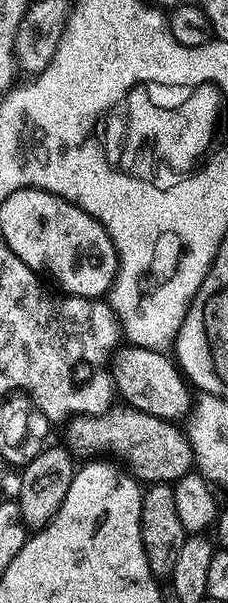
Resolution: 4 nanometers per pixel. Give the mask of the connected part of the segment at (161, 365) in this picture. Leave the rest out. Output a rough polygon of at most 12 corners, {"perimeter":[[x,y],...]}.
{"perimeter":[[122,348],[115,392],[162,421],[182,422],[192,386],[166,352]]}

